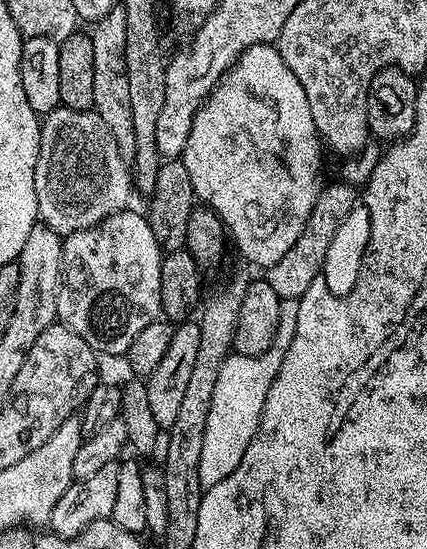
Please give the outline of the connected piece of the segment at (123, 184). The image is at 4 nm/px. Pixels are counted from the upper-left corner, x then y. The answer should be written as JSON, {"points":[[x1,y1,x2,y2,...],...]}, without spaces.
{"points":[[59,106,41,119,40,152,37,153,34,187,41,225,63,236,96,226,108,216,127,209,132,195,129,165,120,156,116,142,100,116,93,110,74,110]]}

